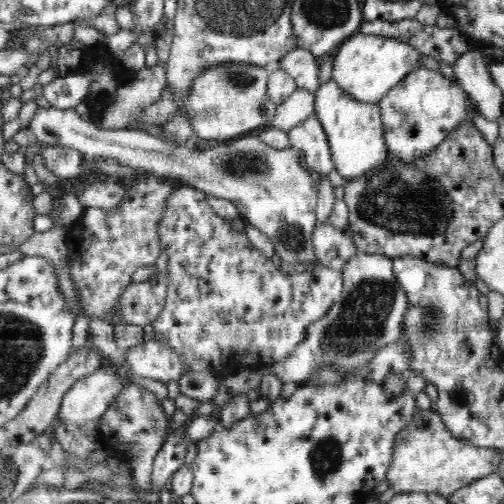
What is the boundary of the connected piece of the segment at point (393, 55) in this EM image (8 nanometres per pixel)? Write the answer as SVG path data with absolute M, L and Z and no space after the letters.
M355 33L334 52L331 78L340 89L359 102L378 104L390 88L400 84L404 76L422 68L422 53L410 44L389 37Z

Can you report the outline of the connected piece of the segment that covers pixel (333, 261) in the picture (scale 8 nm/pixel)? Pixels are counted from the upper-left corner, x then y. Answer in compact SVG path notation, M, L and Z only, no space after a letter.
M316 222L312 235L317 262L330 268L342 271L344 264L358 253L351 236L327 222Z

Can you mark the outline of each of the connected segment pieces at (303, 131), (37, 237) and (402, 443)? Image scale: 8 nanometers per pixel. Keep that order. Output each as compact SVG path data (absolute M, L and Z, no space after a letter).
M315 115L308 116L299 126L287 132L291 146L300 152L301 165L306 170L318 172L321 176L327 176L334 170L328 137Z
M60 219L53 220L55 224L46 232L35 232L26 243L20 244L17 250L26 256L43 256L51 261L55 268L56 276L59 277L59 290L74 314L78 314L76 291L71 274L66 269L67 262L67 231L60 223Z
M416 406L412 420L396 436L395 452L386 481L395 493L431 492L441 496L451 495L479 479L497 473L501 463L499 451L479 448L455 438L444 425L441 415Z

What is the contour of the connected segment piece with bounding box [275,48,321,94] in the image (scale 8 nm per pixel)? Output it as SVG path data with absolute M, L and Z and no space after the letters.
M306 49L288 50L288 54L284 54L275 67L286 71L296 81L297 88L309 89L314 94L320 88L316 57Z

